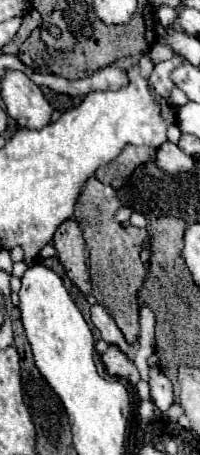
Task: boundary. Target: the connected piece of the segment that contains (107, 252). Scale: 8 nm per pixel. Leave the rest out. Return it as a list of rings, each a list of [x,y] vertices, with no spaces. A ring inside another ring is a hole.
[[[90,177],[76,203],[74,219],[84,229],[84,239],[90,249],[92,293],[96,301],[112,315],[118,329],[124,333],[126,343],[132,345],[138,341],[138,329],[140,329],[138,291],[146,279],[146,267],[140,263],[140,247],[142,247],[142,241],[148,237],[148,231],[132,225],[122,227],[114,219],[116,211],[122,207],[124,207],[124,201],[120,201],[118,189],[104,185],[96,177]]]

